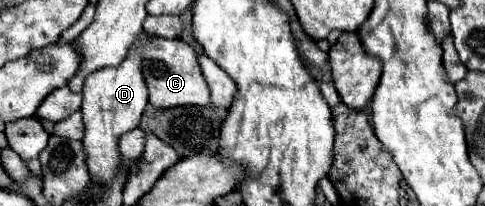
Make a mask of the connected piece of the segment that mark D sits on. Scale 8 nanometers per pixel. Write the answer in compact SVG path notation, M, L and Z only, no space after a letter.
M142 32L136 42L132 44L128 56L124 62L116 68L102 68L92 72L86 82L84 82L84 102L82 102L82 114L84 114L84 126L86 126L86 136L84 136L84 148L88 152L88 170L92 178L98 178L102 184L112 182L118 164L122 162L122 156L118 152L118 138L134 130L140 124L144 106L148 104L148 86L144 82L142 74L142 58L144 50L150 42L150 34Z

